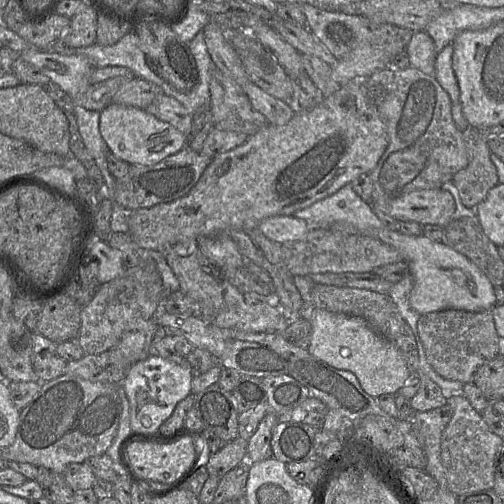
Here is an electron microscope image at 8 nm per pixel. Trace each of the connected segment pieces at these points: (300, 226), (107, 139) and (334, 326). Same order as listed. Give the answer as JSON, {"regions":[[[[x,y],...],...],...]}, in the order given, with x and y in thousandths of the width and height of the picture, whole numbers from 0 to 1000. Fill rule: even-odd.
{"regions":[[[[552,427],[520,435],[512,454],[536,476],[556,484],[599,474],[615,446],[583,427]]],[[[220,202],[198,220],[196,260],[216,300],[258,327],[304,327],[353,304],[373,286],[373,272],[288,216]]],[[[607,605],[595,629],[607,629],[619,647],[613,700],[665,732],[698,738],[734,786],[786,784],[815,748],[817,738],[796,696],[746,661],[722,633],[625,609],[607,615]]]]}

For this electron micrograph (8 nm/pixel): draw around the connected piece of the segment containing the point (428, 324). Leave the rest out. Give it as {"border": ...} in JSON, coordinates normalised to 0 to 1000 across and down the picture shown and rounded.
{"border":[[[887,613],[837,623],[829,659],[849,718],[863,738],[887,754],[917,762],[937,758],[942,738],[990,704],[990,673],[976,617],[933,619]]]}

